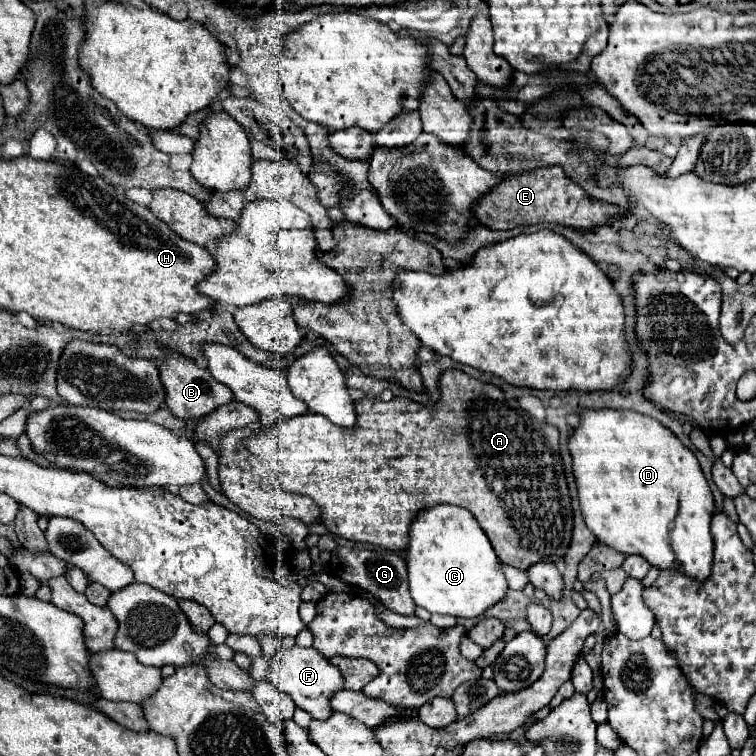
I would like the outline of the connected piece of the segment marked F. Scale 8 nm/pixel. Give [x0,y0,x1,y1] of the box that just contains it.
[268,648,342,718]

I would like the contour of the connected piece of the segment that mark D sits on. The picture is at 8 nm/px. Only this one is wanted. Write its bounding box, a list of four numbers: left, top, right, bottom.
[568,408,714,580]

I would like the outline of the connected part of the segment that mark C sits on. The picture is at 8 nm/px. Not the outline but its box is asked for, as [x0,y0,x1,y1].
[406,504,508,618]

